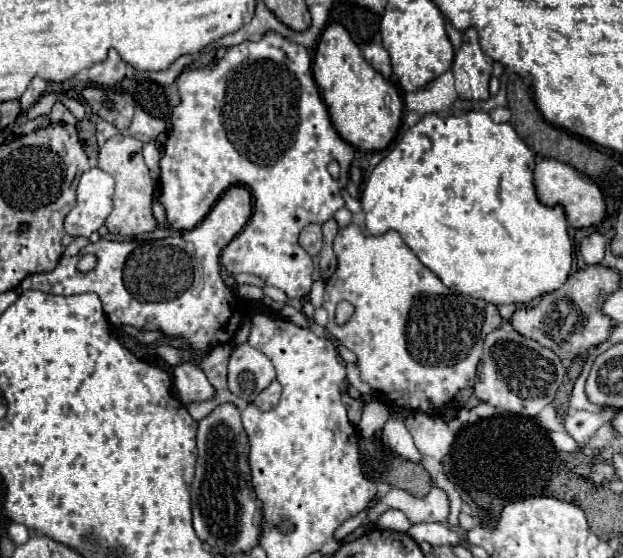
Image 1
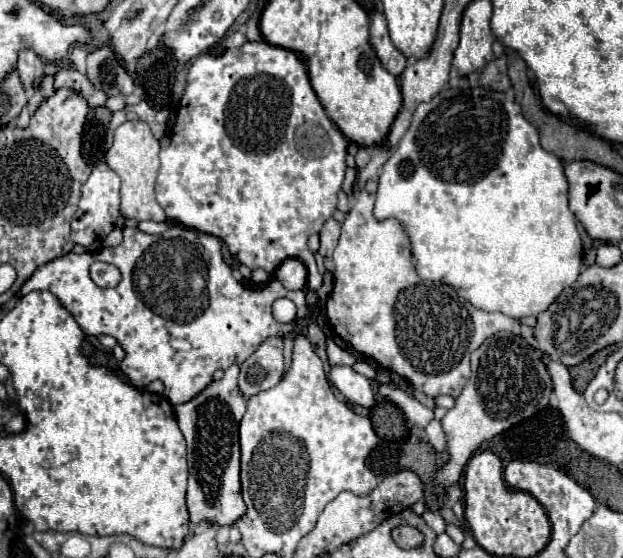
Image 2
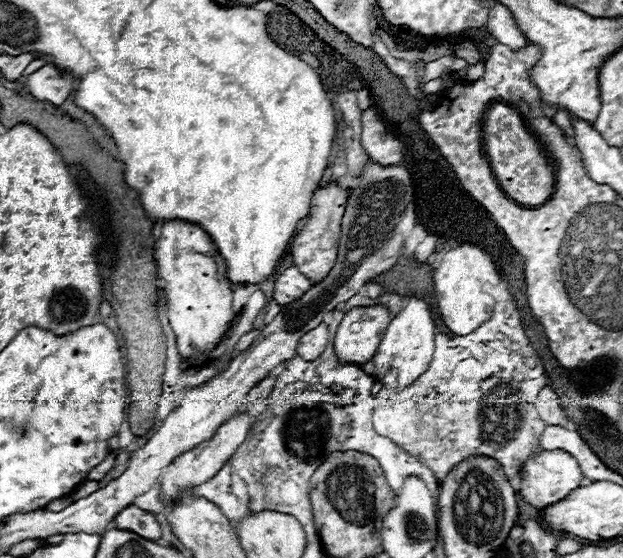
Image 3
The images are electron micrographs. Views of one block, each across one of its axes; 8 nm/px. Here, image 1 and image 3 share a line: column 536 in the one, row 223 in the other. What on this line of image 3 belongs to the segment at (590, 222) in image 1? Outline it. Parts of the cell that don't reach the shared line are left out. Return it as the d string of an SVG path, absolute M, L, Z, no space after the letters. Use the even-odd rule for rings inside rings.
M168 220L162 224L162 234L156 242L154 248L154 260L158 264L158 278L166 282L164 294L166 294L166 304L168 304L168 320L170 326L176 334L178 350L182 358L188 362L194 362L202 352L212 352L222 338L226 338L230 330L230 322L234 320L234 310L232 310L232 290L230 290L230 280L226 276L226 262L216 250L212 238L206 234L206 230L198 224L184 222L184 220Z

